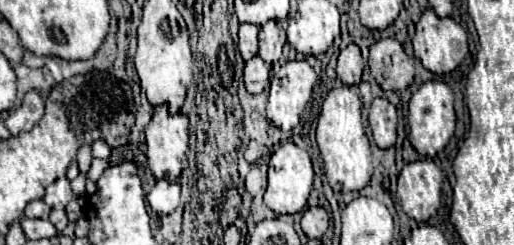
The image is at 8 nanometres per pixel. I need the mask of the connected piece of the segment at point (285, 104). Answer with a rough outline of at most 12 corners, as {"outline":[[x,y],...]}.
{"outline":[[305,60],[271,78],[267,118],[297,126],[317,74]]}

